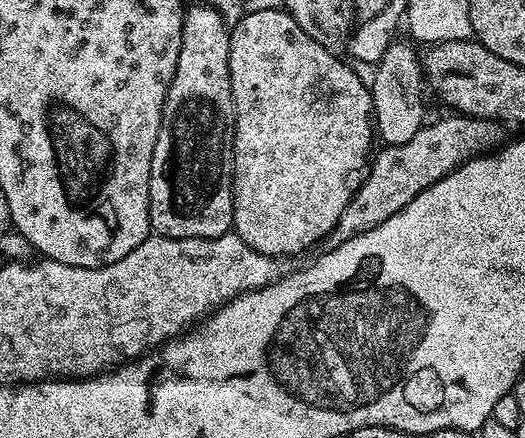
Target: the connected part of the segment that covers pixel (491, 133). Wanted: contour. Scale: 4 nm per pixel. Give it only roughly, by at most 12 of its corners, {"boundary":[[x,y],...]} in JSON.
{"boundary":[[442,116],[383,145],[340,212],[344,244],[469,158],[507,141],[503,123]]}

